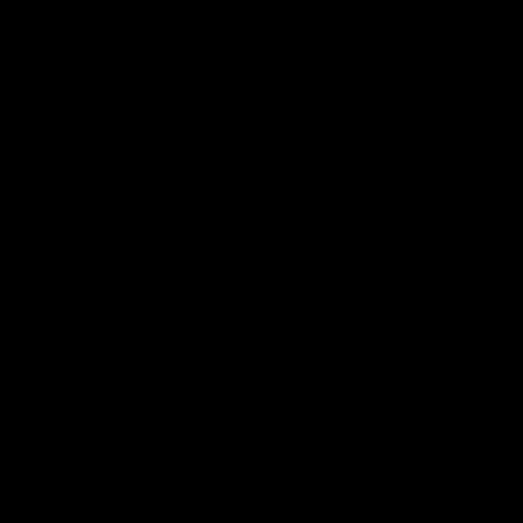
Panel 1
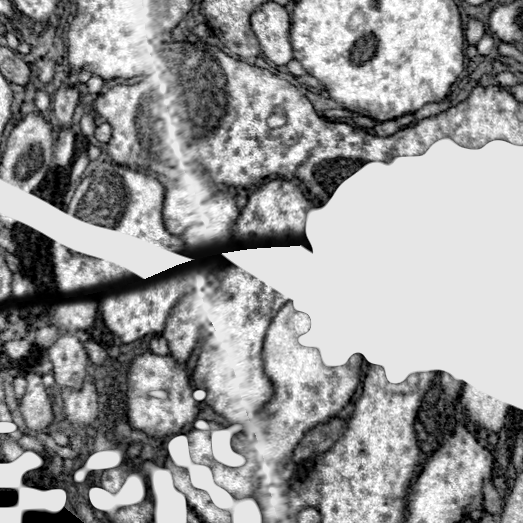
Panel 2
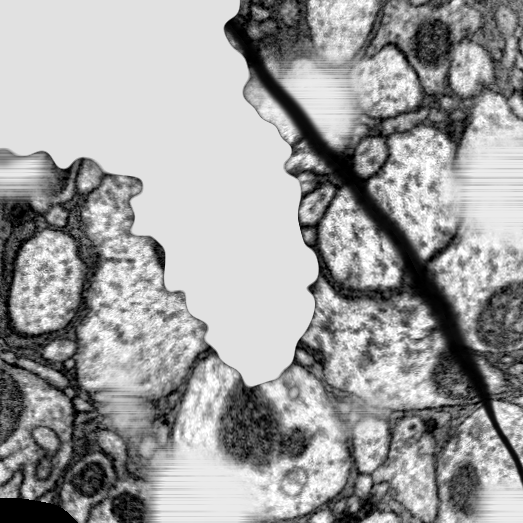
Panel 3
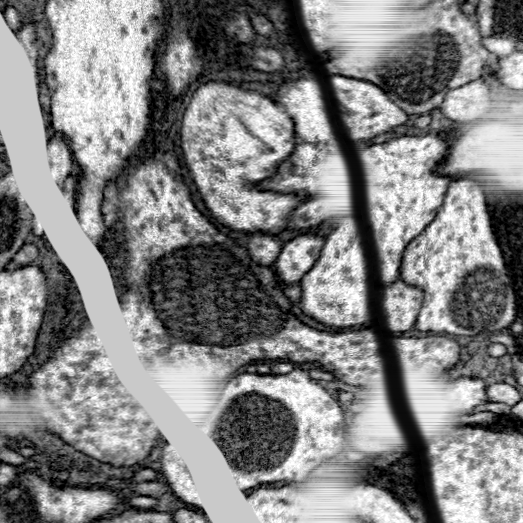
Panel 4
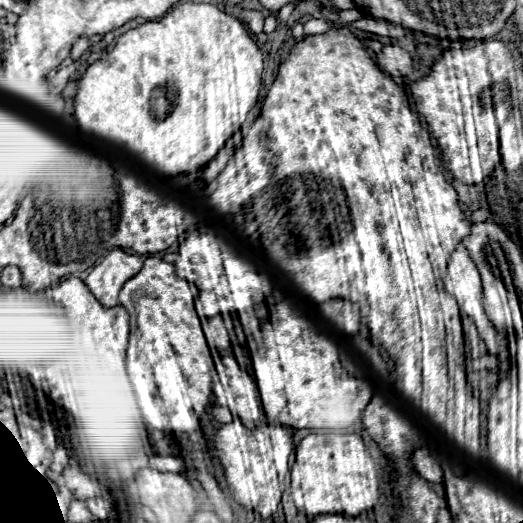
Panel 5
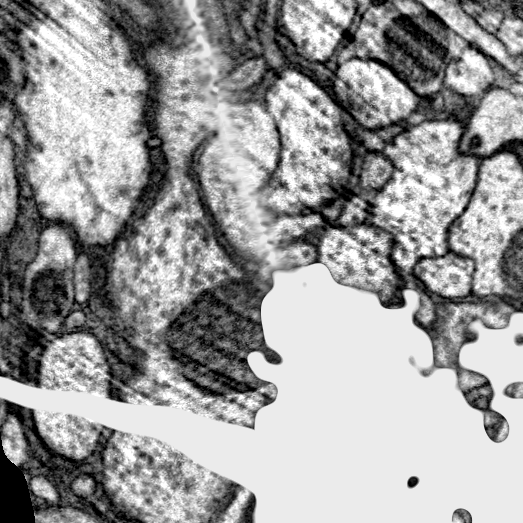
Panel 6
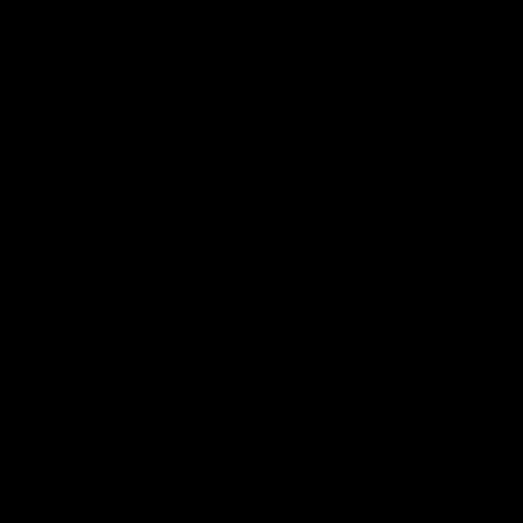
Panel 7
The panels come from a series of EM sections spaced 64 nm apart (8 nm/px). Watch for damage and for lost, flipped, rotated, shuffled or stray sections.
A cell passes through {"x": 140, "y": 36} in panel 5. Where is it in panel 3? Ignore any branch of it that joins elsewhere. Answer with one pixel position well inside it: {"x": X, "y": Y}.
{"x": 273, "y": 446}

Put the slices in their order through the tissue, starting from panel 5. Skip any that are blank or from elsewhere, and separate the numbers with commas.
5, 2, 3, 6, 4

